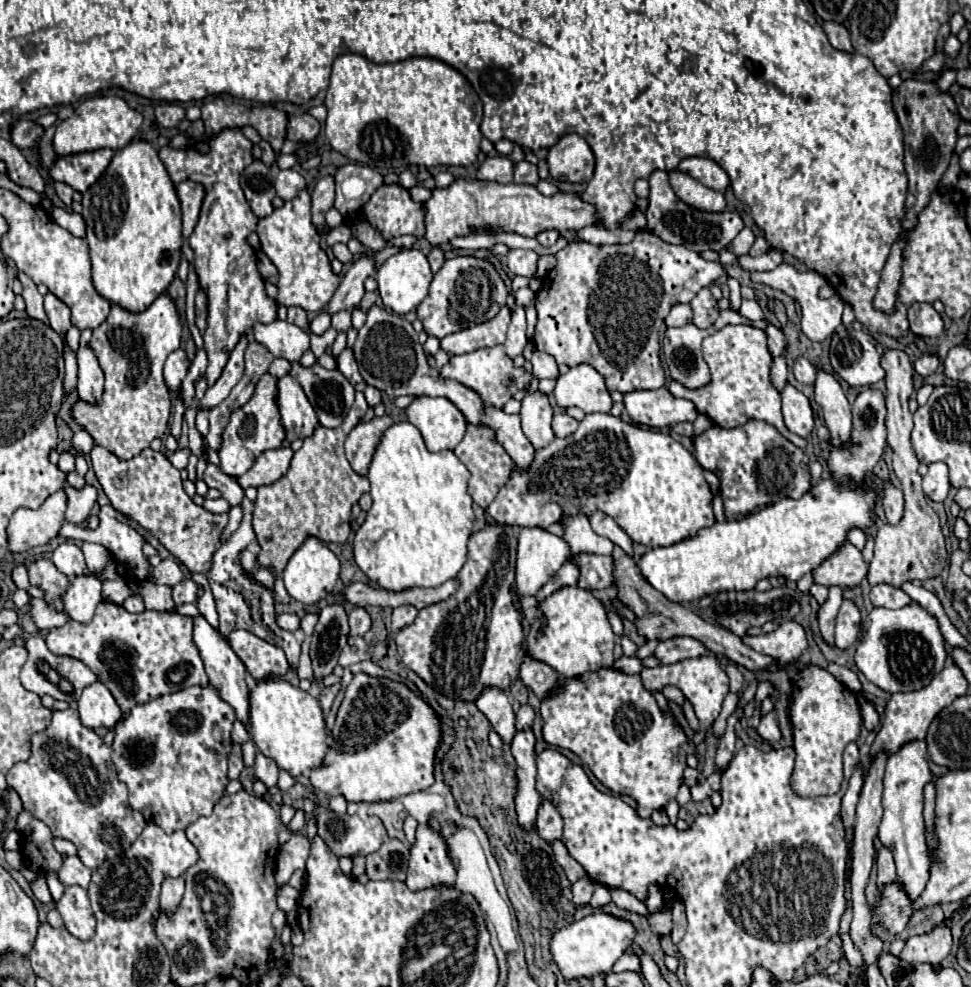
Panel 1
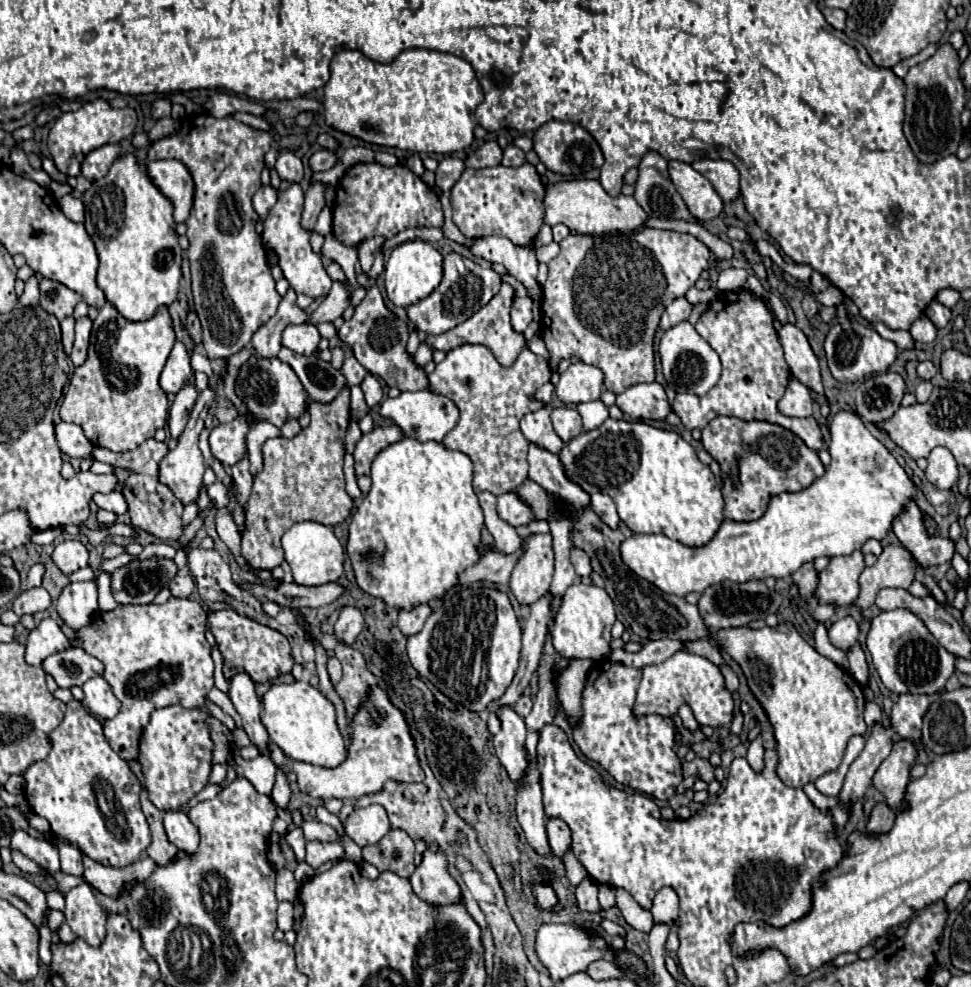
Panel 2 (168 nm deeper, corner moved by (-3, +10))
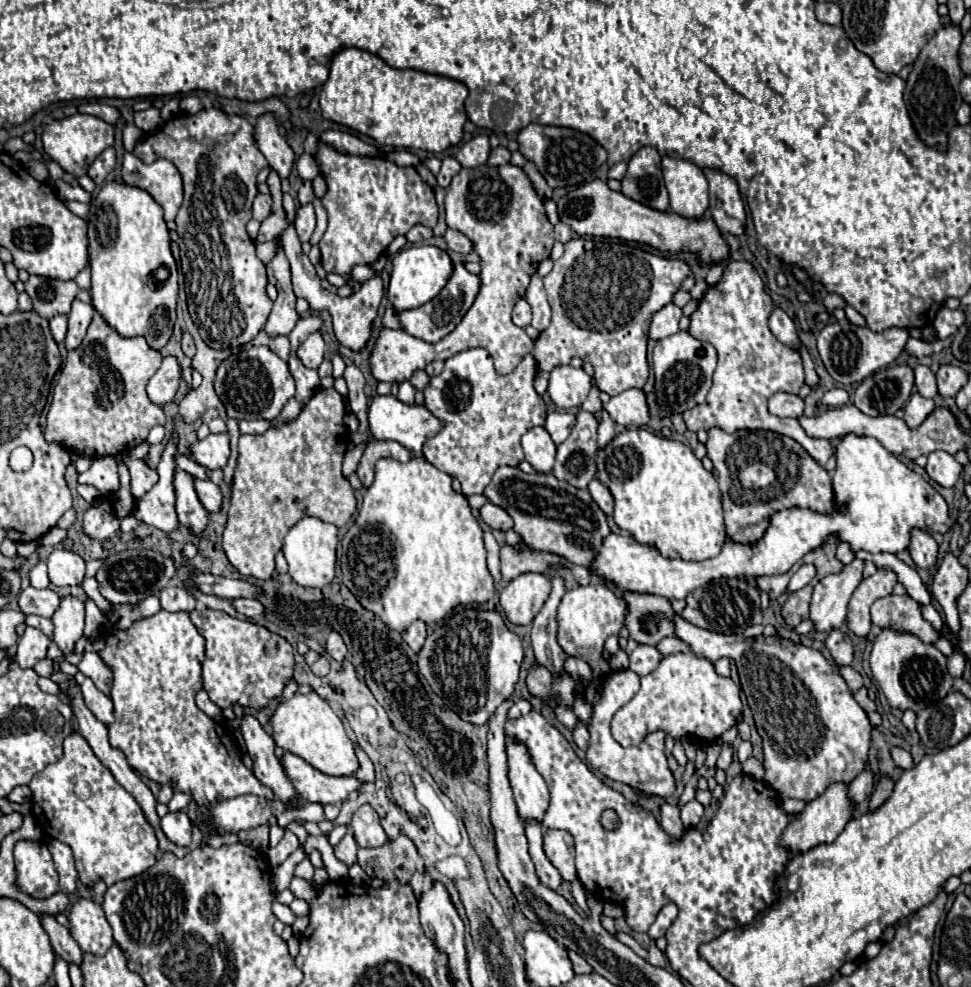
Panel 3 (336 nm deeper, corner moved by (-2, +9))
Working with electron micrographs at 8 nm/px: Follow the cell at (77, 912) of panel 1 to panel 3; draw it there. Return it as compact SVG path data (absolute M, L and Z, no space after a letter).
M79 899L71 905L69 931L79 947L87 953L105 955L113 945L111 927L105 913L93 899Z

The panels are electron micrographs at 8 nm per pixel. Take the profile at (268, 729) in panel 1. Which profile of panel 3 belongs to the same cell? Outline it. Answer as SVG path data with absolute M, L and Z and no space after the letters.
M315 691L307 695L295 693L291 699L281 701L273 711L269 725L273 731L271 735L275 739L275 745L299 755L325 775L353 775L359 767L353 751L353 741L347 737L341 719L331 709L331 705Z

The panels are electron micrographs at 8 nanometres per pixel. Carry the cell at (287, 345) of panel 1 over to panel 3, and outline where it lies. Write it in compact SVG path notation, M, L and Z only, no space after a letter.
M311 333L297 349L297 357L301 359L301 363L305 367L313 367L313 369L317 369L321 365L323 355L325 355L325 343L323 343L321 333Z

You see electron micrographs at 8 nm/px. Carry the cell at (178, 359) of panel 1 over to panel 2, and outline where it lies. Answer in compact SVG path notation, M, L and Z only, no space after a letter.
M176 342L168 356L168 362L160 374L160 386L166 394L176 394L188 382L190 374L192 374L190 356L188 356L184 344Z

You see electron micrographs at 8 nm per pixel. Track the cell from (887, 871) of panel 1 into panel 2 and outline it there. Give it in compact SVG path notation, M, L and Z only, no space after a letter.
M878 802L870 812L870 818L866 822L866 832L870 832L870 834L888 832L894 824L894 816L896 816L896 812L892 806L888 806L886 802Z

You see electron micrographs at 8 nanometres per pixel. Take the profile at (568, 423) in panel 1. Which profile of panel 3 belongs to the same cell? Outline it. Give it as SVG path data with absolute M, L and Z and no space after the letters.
M553 411L553 413L547 415L545 429L549 431L551 439L559 445L559 443L563 443L569 437L575 421L577 419L575 419L575 415L571 411Z

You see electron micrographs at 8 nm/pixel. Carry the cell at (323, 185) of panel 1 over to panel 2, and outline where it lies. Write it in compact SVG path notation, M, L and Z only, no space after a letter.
M314 184L308 188L306 196L304 196L304 210L302 210L302 224L306 230L314 230L316 218L320 214L320 210L324 208L324 184Z

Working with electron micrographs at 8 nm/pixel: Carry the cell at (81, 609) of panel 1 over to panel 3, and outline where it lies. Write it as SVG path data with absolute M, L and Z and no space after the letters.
M67 595L61 599L61 605L57 607L53 615L53 639L59 645L59 649L69 655L83 635L85 627L85 603L73 595Z

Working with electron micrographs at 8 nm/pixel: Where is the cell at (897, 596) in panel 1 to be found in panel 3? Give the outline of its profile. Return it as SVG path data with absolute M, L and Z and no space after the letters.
M887 595L877 599L871 607L871 619L881 629L891 627L915 633L923 643L935 643L939 639L939 631L923 619L921 605L909 595Z

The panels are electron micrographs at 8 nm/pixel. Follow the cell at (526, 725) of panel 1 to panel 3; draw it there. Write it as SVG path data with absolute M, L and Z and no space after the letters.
M517 699L513 703L513 707L509 709L509 719L515 719L515 717L521 717L521 715L527 715L531 711L531 703L525 701L525 699Z

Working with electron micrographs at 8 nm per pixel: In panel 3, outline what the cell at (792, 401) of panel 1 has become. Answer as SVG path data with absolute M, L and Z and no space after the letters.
M775 393L769 399L769 411L777 417L801 417L805 403L799 395L791 393Z

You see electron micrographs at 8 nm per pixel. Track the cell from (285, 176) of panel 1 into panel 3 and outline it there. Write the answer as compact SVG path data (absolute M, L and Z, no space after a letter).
M263 115L263 117L257 119L255 141L257 141L261 153L267 157L271 169L281 179L287 179L291 169L293 169L293 163L295 163L295 153L289 147L287 139L279 135L277 123L271 115Z

